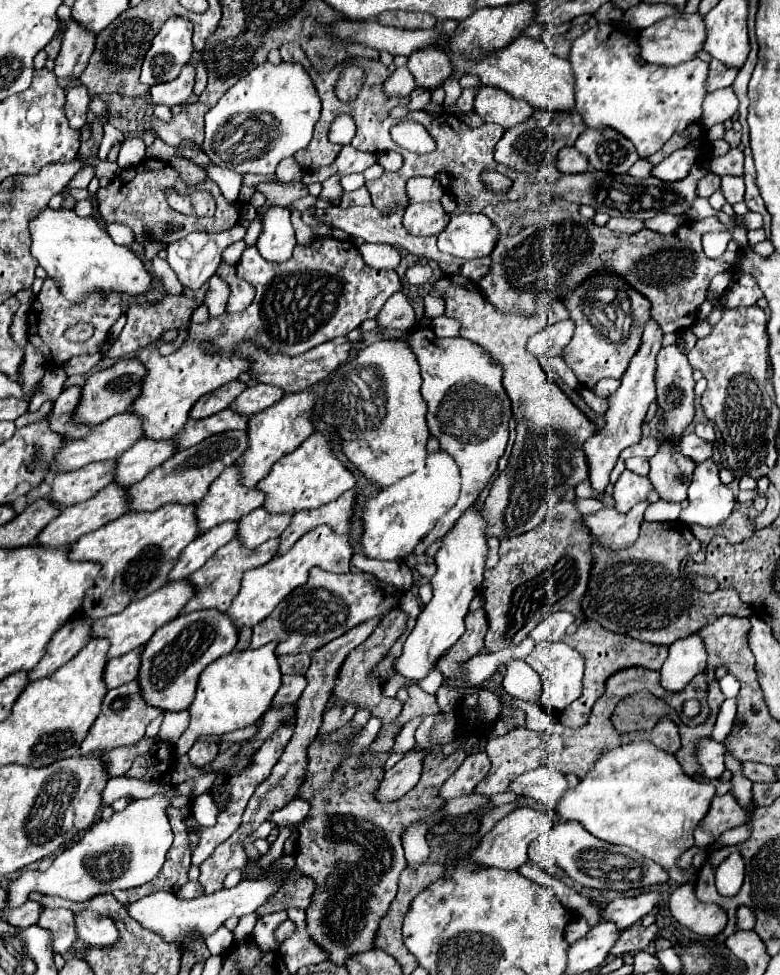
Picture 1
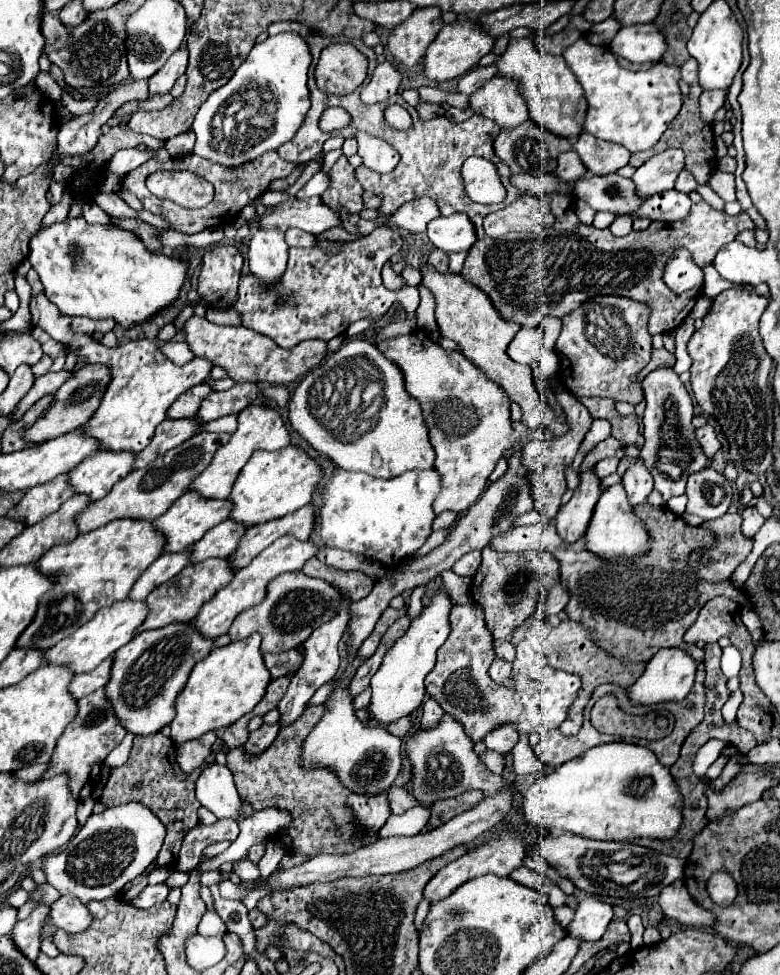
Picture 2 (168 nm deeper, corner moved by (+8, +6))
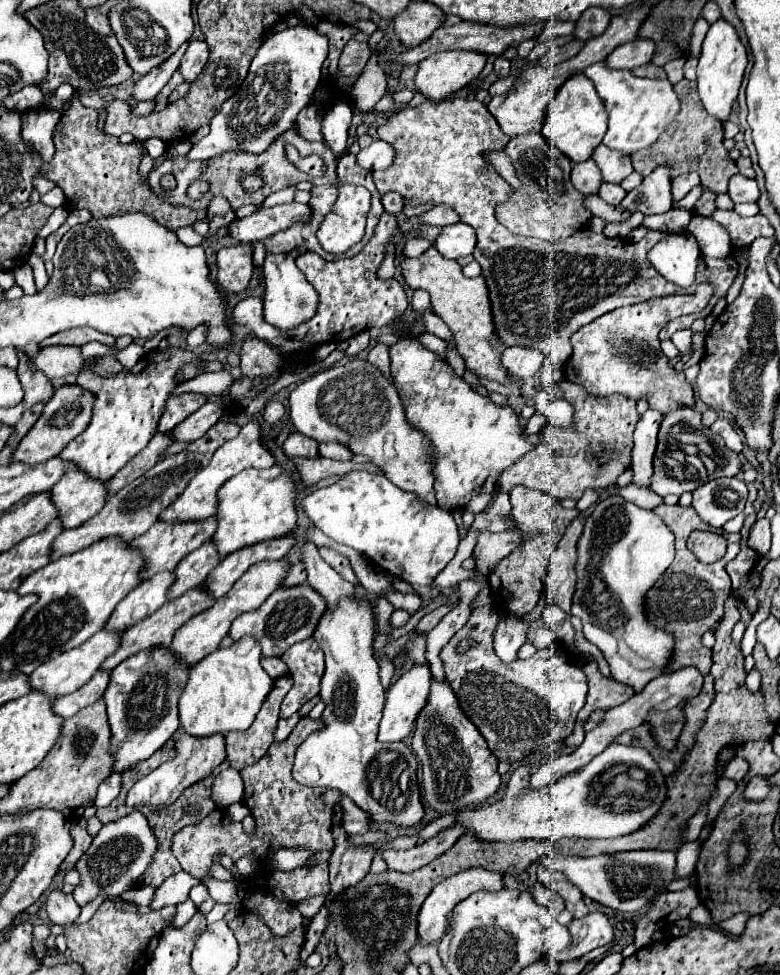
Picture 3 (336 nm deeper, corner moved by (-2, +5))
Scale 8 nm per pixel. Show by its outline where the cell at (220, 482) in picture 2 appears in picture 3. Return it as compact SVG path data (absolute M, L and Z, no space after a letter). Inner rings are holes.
M255 420L247 422L239 436L233 440L227 440L221 448L217 448L217 452L213 454L211 462L187 484L185 492L177 496L175 502L171 502L159 516L159 520L163 522L197 522L197 520L205 520L209 516L215 514L217 510L217 490L235 474L239 474L245 468L271 468L275 464L275 458L267 452L267 448L261 444L259 438L259 424Z

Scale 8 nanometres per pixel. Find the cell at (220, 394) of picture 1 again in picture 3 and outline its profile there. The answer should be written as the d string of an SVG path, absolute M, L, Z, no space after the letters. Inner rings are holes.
M179 394L171 396L165 404L165 410L157 422L157 432L169 432L173 430L179 422L183 422L189 414L201 408L207 398L203 394Z

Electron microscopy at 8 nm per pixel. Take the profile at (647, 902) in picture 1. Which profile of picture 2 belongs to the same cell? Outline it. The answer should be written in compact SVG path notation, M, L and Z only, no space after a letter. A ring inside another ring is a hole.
M587 897L579 903L575 919L571 921L567 933L585 941L597 941L607 931L607 925L613 919L613 905L597 897Z

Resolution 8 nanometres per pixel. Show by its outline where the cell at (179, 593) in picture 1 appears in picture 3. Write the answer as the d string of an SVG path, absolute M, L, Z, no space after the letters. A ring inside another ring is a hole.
M99 630L93 638L89 638L87 642L83 642L81 646L59 654L57 658L41 664L31 676L29 676L29 686L35 692L47 694L49 698L59 698L65 694L75 692L77 688L81 688L85 682L89 682L89 678L97 672L97 668L101 666L101 662L111 654L113 648L117 648L117 638L121 638L121 632L109 632L109 630Z

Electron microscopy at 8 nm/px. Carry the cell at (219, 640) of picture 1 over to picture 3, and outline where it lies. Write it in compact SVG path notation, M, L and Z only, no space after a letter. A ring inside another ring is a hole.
M145 650L121 662L105 690L107 716L111 726L111 746L113 772L125 772L135 768L139 762L151 758L179 728L177 700L185 688L189 670L179 664L171 650Z

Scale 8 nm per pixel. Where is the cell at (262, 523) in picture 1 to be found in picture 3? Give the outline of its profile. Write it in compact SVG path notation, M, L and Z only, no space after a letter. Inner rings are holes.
M205 542L203 546L193 550L189 556L185 556L175 568L175 580L169 586L167 600L175 600L187 590L197 588L209 576L209 572L219 564L219 560L221 558L217 550L213 550L209 542Z

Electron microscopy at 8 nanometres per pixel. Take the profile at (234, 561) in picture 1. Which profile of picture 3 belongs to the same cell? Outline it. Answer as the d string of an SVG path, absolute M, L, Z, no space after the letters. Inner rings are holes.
M193 588L193 590L185 592L181 598L175 598L173 602L163 604L157 612L153 612L151 616L147 616L147 618L145 618L145 620L141 620L139 624L135 624L135 626L131 626L129 630L125 630L125 634L121 636L119 648L117 648L109 658L105 658L105 660L103 660L101 670L111 672L117 664L121 664L123 660L127 660L129 656L133 656L133 654L137 654L137 652L141 652L141 650L157 648L157 646L167 648L167 646L171 644L171 640L173 640L175 630L177 630L177 628L181 628L181 626L183 626L189 618L193 618L195 614L199 614L199 612L207 610L209 606L213 606L213 602L215 602L215 600L213 600L213 598L209 598L201 588Z

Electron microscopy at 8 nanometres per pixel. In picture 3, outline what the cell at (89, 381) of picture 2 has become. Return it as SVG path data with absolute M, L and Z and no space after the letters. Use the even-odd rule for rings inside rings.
M61 386L55 390L51 400L45 404L41 418L33 424L33 428L27 432L27 436L19 442L17 450L11 456L11 462L23 462L23 464L39 464L47 462L49 458L57 456L77 434L89 426L93 410L93 396L89 392L83 392L77 386Z

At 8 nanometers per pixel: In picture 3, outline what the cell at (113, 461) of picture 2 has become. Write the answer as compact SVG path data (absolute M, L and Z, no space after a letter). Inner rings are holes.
M67 470L63 478L49 490L51 502L57 508L57 518L65 530L77 528L93 518L107 498L107 482L89 482L85 474Z

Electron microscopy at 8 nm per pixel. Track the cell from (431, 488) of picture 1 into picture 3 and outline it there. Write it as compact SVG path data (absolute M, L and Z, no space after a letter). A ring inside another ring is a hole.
M349 472L341 482L305 496L301 508L329 538L355 548L375 566L411 586L431 586L457 552L459 532L449 510L421 502L379 474Z

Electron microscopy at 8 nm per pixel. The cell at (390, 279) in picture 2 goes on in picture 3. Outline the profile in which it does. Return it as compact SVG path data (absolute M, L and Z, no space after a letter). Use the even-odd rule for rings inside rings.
M415 290L415 294L413 294L413 308L415 308L419 314L423 314L423 310L427 310L429 306L431 306L429 294L427 294L425 290Z

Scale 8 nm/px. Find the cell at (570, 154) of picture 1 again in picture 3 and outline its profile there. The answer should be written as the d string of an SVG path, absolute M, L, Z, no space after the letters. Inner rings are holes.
M587 160L587 162L581 162L581 164L575 164L573 170L571 170L571 182L573 186L583 194L583 196L589 196L589 194L597 194L599 192L599 186L601 186L601 170L597 168L597 164L593 160Z

